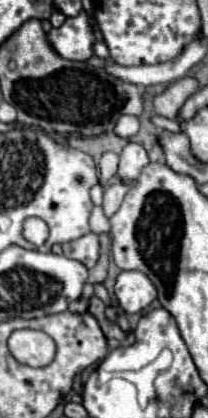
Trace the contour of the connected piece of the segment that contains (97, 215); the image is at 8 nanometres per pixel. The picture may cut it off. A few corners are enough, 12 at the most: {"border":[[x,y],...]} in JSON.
{"border":[[101,206],[93,208],[89,224],[95,234],[109,232],[109,218]]}

